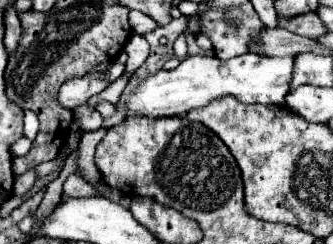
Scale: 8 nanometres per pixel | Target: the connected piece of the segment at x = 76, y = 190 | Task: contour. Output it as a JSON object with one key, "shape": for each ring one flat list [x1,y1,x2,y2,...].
{"shape":[[70,174,64,182,64,196,68,198,92,198,98,196,98,192,86,184,78,174]]}

